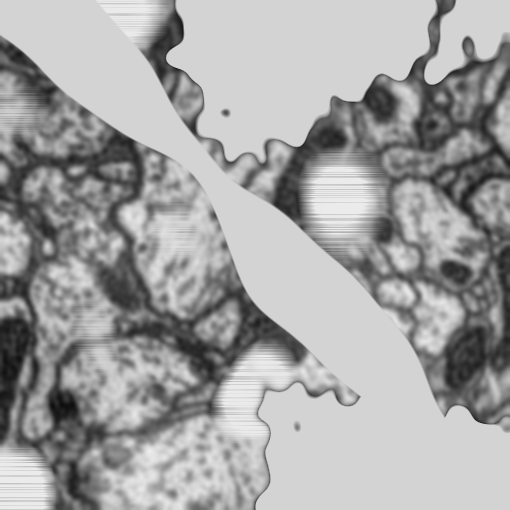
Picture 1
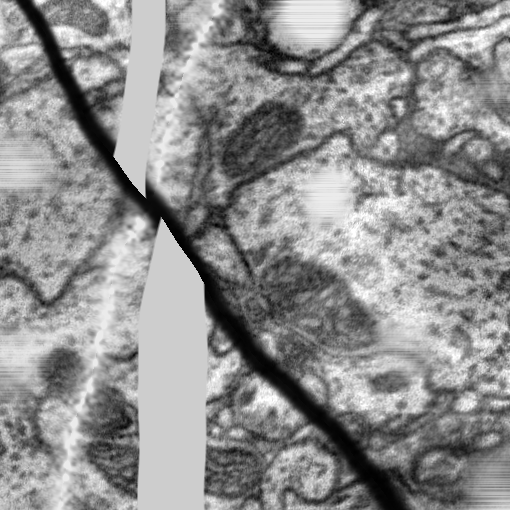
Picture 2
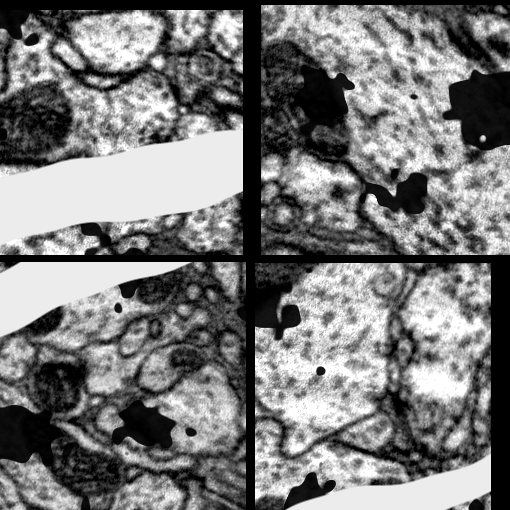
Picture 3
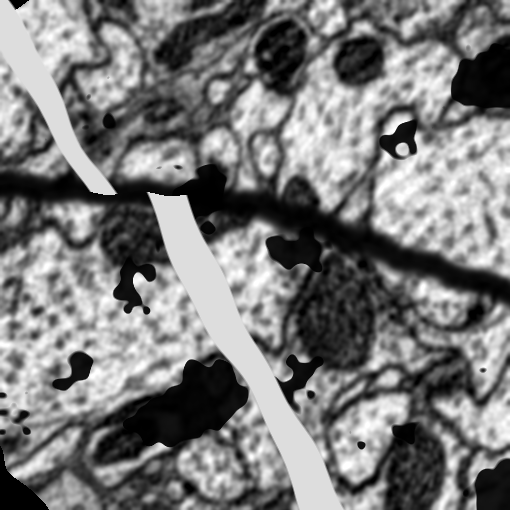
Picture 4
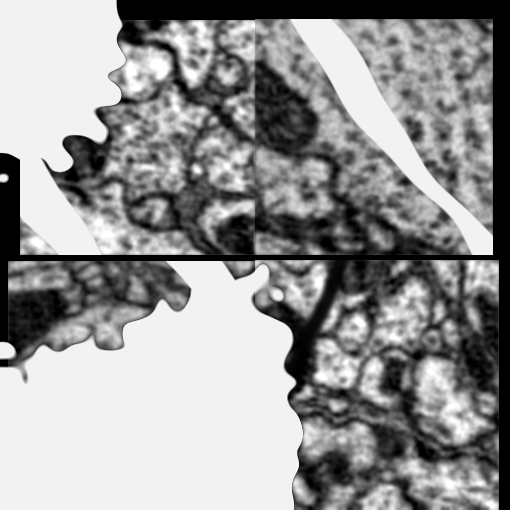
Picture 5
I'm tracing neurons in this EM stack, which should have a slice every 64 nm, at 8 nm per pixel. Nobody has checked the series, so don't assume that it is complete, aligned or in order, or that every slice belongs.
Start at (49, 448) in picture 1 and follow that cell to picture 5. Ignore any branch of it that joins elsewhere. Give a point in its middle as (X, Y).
(137, 291)

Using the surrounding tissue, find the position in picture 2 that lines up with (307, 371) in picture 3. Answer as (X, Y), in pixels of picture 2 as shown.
(24, 212)

